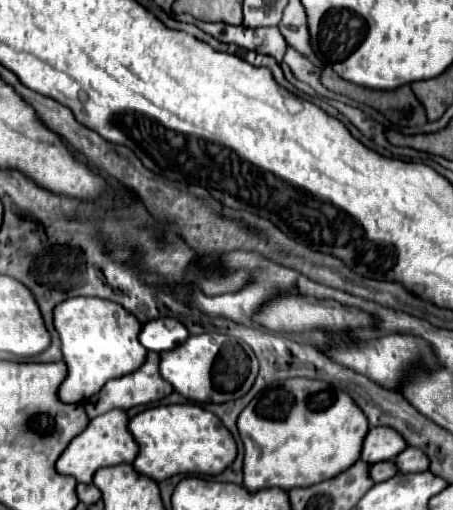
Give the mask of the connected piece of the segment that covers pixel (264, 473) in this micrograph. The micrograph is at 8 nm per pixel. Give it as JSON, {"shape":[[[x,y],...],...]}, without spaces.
{"shape":[[[287,378],[263,388],[239,414],[237,426],[245,446],[243,486],[249,492],[273,486],[291,490],[297,486],[311,486],[315,482],[323,482],[337,476],[339,472],[347,470],[359,460],[363,438],[369,430],[367,416],[345,390],[339,390],[323,380],[311,378]]]}

